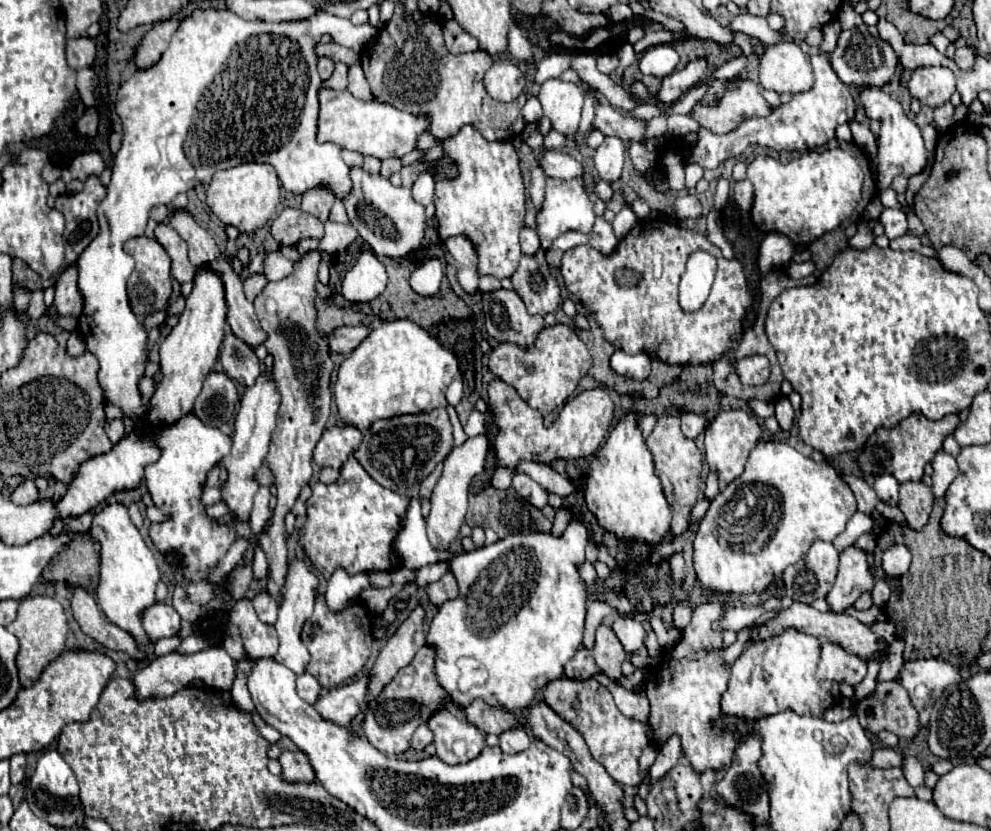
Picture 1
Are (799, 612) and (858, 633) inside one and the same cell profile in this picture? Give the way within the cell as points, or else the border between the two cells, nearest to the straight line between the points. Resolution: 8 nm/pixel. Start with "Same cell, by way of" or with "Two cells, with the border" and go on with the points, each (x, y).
Same cell, by way of (831, 624)

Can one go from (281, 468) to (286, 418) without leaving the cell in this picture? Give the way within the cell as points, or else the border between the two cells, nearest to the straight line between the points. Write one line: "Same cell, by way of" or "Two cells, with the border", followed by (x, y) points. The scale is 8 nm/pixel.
Same cell, by way of (281, 443)

